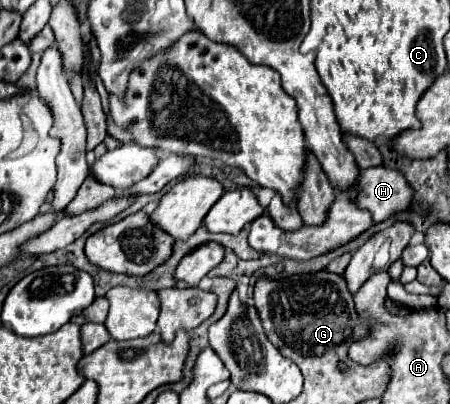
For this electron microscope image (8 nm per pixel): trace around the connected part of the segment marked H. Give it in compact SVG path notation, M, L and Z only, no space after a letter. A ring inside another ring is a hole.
M387 167L361 169L355 185L359 191L353 203L367 209L377 223L411 205L413 191L399 171Z

